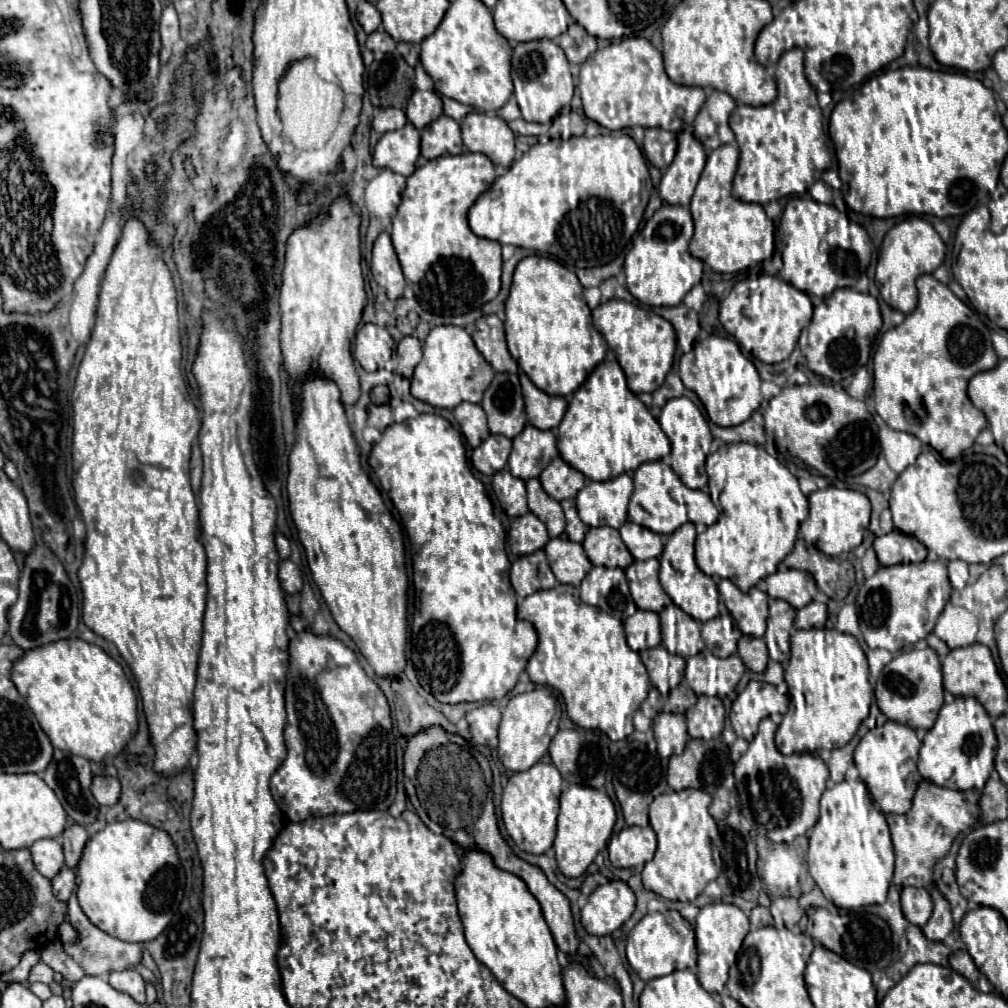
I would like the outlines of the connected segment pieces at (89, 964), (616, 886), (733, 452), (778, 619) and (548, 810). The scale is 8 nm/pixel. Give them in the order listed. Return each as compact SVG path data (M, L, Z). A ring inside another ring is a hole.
M76 889L72 893L72 897L68 899L68 907L70 907L70 923L72 927L78 931L78 941L76 943L68 943L64 945L66 947L66 953L72 955L80 967L86 971L86 975L108 975L110 971L120 971L120 969L128 969L128 967L134 967L136 963L140 963L142 959L142 947L138 943L126 943L126 941L120 941L112 935L108 935L106 931L98 929L86 915L84 911L80 909L78 901L76 901Z
M624 881L600 885L582 907L582 925L590 935L610 935L634 913L636 897Z
M740 442L730 445L730 451L726 449L728 445L720 447L706 459L709 495L722 512L714 525L710 525L702 535L697 536L695 560L699 569L706 575L730 579L738 585L740 591L750 591L760 579L772 575L778 569L778 563L794 549L798 527L808 515L808 499L802 495L798 479L788 471L788 467L775 456L768 455L762 447L754 443Z
M770 599L770 617L767 619L764 641L770 651L770 659L778 661L780 665L788 665L790 659L790 636L794 632L794 617L796 609L782 601Z
M536 763L528 771L514 773L508 779L508 785L504 787L500 811L502 821L512 837L512 841L518 845L518 849L542 855L552 847L552 841L556 837L556 817L558 817L558 797L562 791L562 775L552 763Z

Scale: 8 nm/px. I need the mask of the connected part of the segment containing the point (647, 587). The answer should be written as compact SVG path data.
M658 559L634 561L625 574L629 582L629 590L638 609L660 613L666 605L666 593L658 581Z

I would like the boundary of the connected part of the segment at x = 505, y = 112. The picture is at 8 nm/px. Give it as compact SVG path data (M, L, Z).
M512 97L512 99L502 107L502 109L498 109L498 111L496 111L496 115L498 115L498 117L502 117L502 119L506 119L506 121L522 117L522 115L520 115L520 109L518 109L518 103L516 103L516 99L514 99L514 97Z

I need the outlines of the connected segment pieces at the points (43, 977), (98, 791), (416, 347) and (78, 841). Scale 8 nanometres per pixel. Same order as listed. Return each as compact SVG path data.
M38 963L32 971L30 971L30 977L28 977L28 981L30 983L34 983L34 981L40 981L40 983L46 983L46 985L50 985L52 981L54 981L54 971L46 965L46 963Z
M94 777L92 795L100 805L116 805L120 799L120 783L114 777Z
M404 337L396 347L396 359L398 359L396 373L410 379L416 365L422 359L422 343L416 337Z
M70 825L66 827L66 831L62 833L60 841L62 841L62 847L64 847L64 857L66 857L66 865L76 873L76 865L82 857L82 851L84 851L84 845L88 841L88 831L82 827L82 825Z

